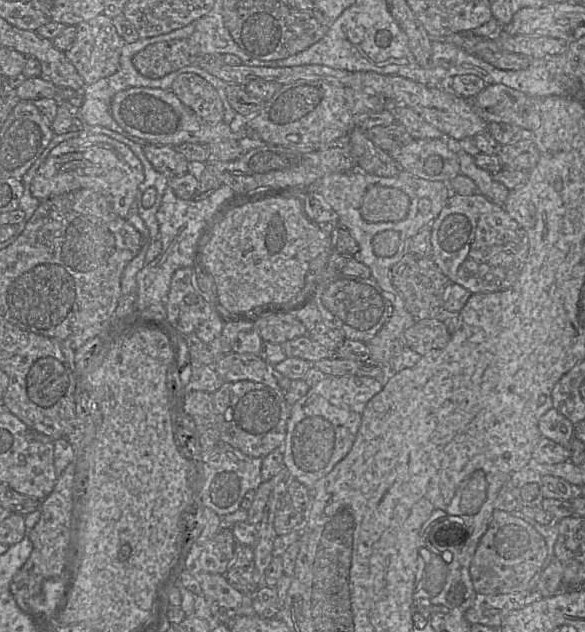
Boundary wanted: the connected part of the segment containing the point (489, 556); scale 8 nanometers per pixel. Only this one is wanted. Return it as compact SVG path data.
M494 510L469 568L474 590L486 595L528 593L529 583L542 568L547 554L544 538L531 525L509 512Z

